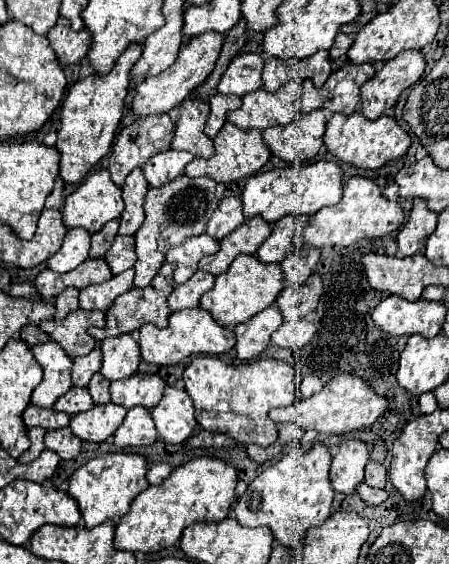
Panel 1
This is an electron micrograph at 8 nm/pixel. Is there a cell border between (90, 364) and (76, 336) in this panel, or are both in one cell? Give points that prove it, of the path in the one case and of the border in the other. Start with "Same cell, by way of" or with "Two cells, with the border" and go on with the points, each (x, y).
Two cells, with the border (73, 360), (77, 357), (88, 355), (97, 345)

